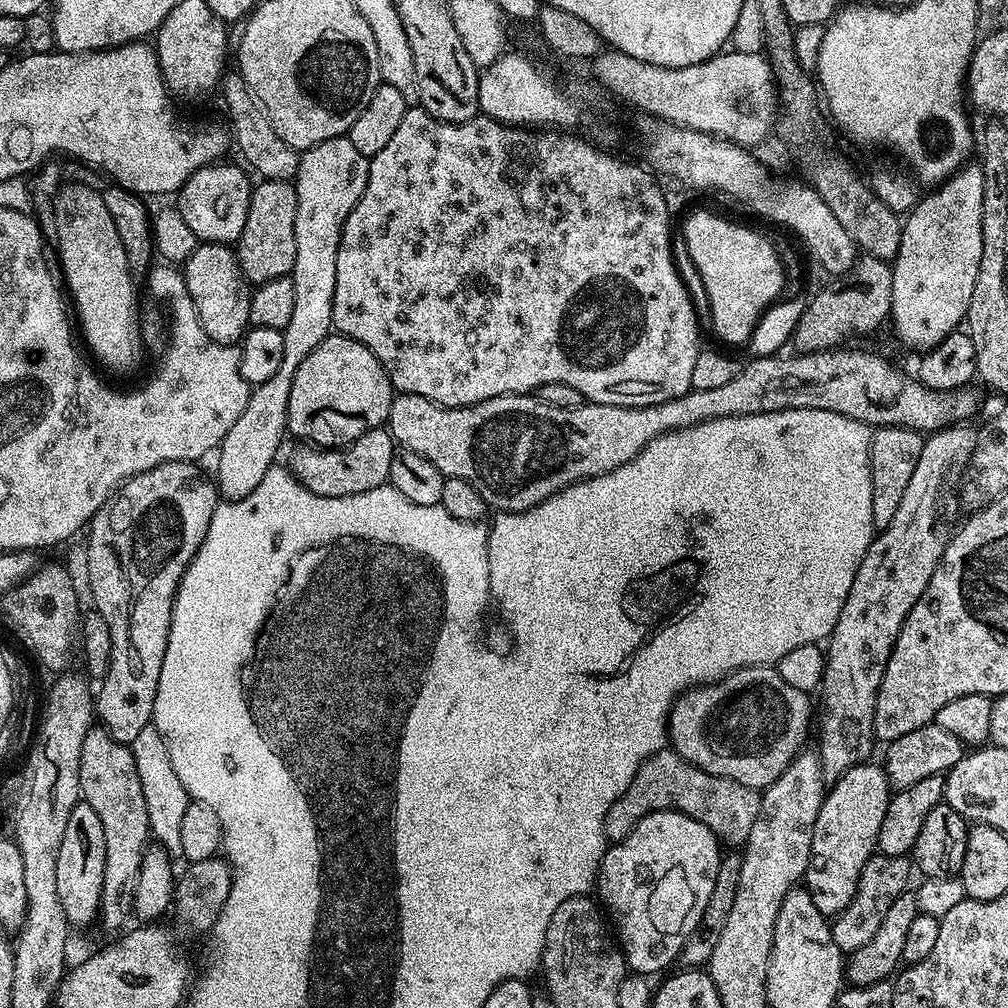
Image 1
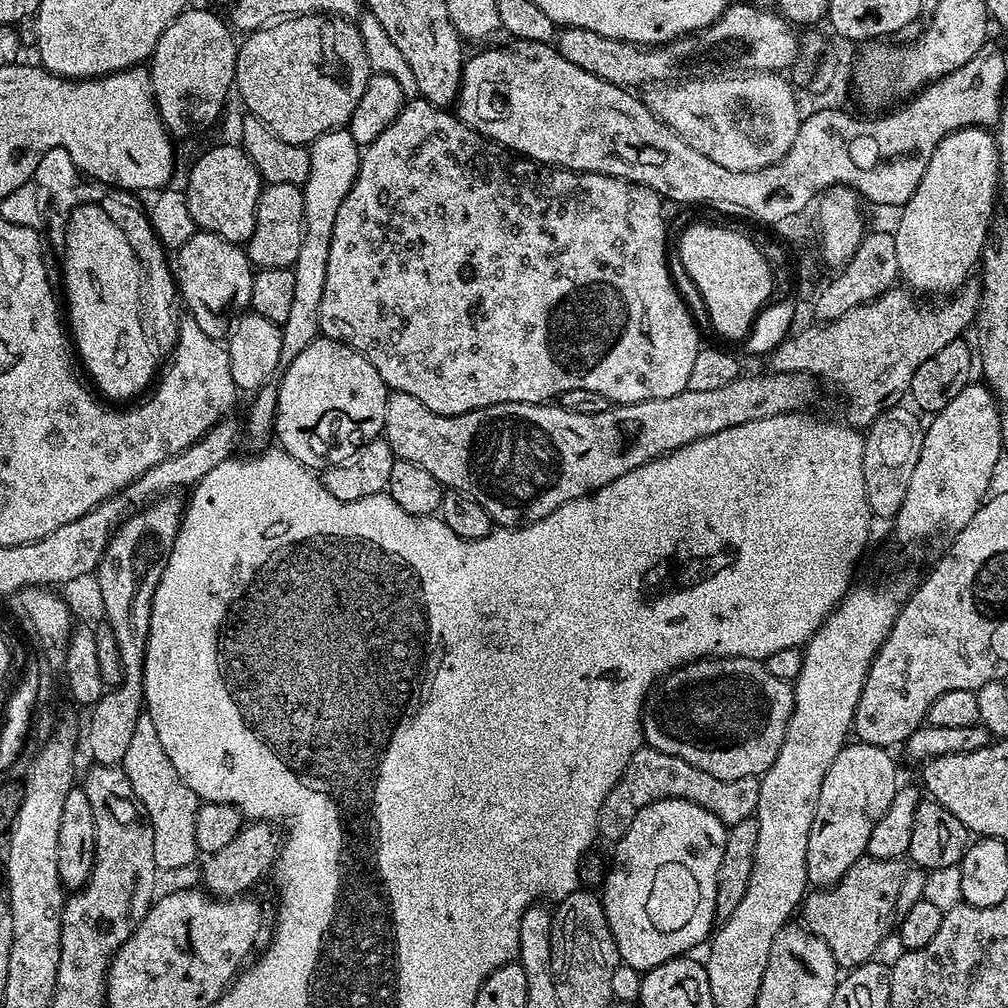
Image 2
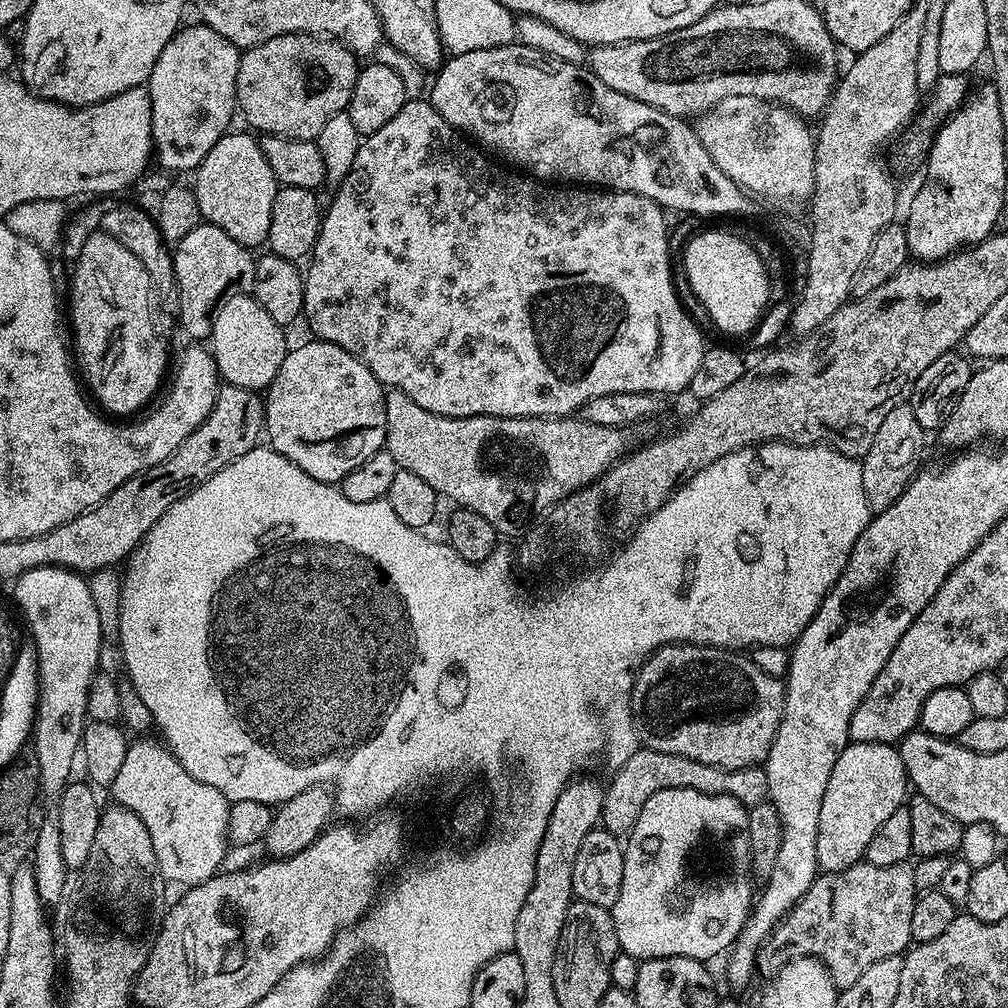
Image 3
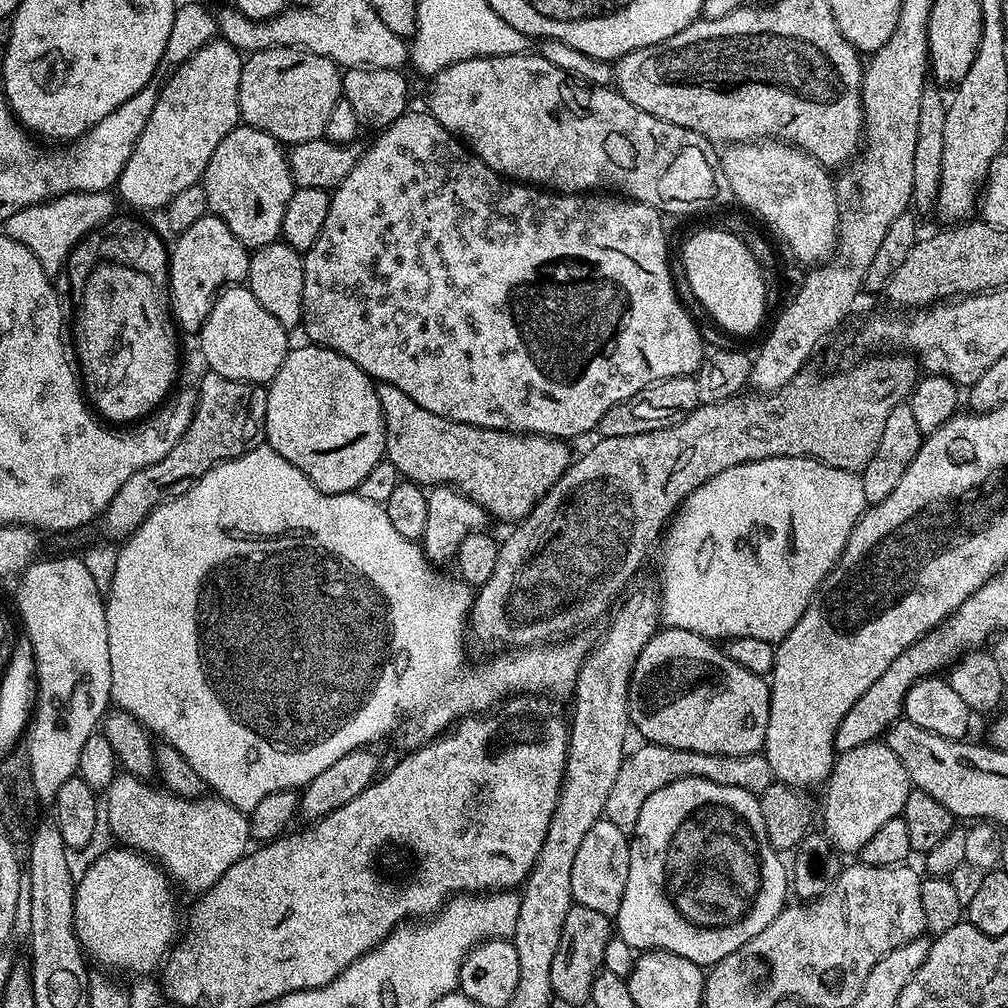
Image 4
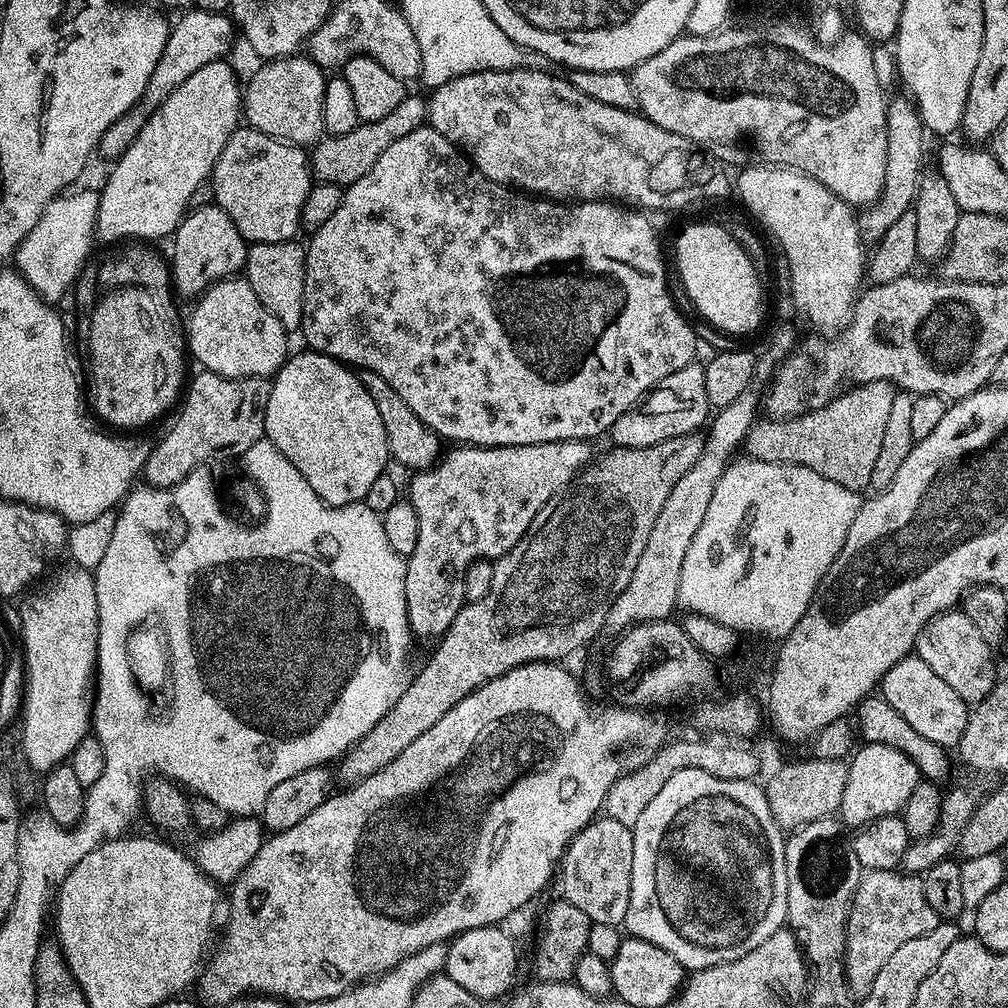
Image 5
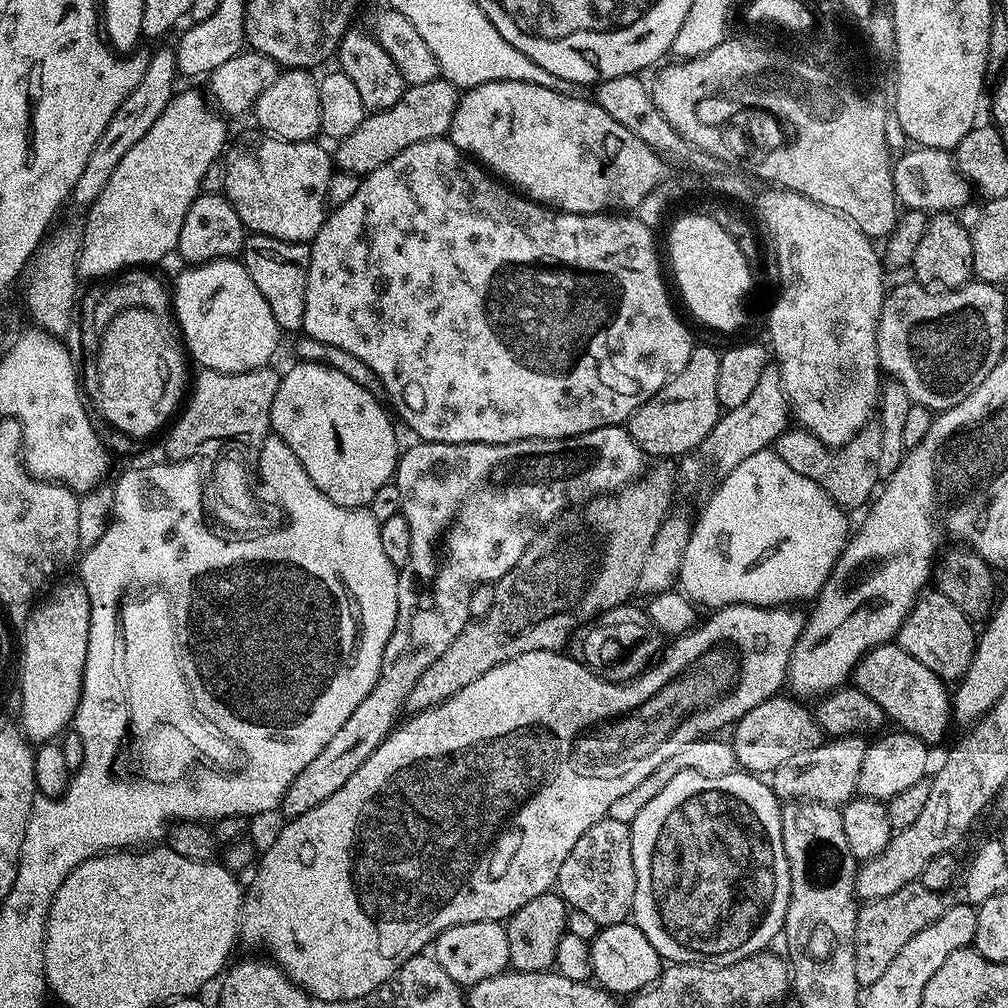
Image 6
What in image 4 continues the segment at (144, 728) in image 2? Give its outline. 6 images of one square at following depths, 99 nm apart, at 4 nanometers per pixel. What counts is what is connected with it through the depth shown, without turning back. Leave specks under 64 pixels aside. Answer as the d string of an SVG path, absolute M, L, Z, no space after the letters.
M125 772L117 773L104 796L105 823L108 822L111 832L120 839L117 841L156 860L173 881L178 884L180 882L186 889L196 892L195 894L208 891L234 862L247 853L251 841L248 816L217 796L205 796L193 801L158 786L152 788L148 784L151 783L141 777Z

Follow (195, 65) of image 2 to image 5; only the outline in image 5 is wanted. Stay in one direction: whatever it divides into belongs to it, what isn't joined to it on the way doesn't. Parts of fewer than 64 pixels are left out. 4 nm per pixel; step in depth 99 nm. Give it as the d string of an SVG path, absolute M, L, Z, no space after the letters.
M227 59L210 62L210 66L202 66L202 70L190 74L178 90L174 90L150 114L146 126L130 142L130 146L115 161L112 173L108 176L104 188L99 189L98 218L96 219L96 238L102 245L116 246L121 242L156 242L171 237L176 227L189 211L188 203L194 190L202 186L211 177L214 166L218 162L218 154L222 154L222 146L232 133L236 131L242 120L242 84L236 81L236 72L228 65Z

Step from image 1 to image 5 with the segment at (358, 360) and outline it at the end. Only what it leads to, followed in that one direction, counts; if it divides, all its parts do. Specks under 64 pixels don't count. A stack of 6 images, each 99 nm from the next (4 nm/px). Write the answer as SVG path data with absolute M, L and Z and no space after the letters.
M303 350L289 355L284 365L271 377L270 398L266 402L266 418L264 434L268 441L290 462L294 462L294 470L310 482L310 490L318 494L331 507L358 504L374 486L379 476L385 475L387 464L390 464L388 443L386 442L386 426L382 426L382 417L378 414L378 406L374 406L374 398L362 386L359 375L349 365L341 364L333 356L321 352Z

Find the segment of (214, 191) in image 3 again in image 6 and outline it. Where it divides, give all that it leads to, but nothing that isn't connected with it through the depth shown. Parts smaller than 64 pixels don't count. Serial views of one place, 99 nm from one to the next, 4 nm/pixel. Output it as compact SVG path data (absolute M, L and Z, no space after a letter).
M251 130L245 136L240 136L231 141L227 145L226 151L222 156L224 166L224 190L223 195L228 197L228 201L234 206L234 210L238 214L238 218L242 218L245 229L249 233L257 236L269 236L270 238L278 238L286 242L294 242L295 244L308 244L317 234L318 230L324 225L324 217L329 211L330 205L328 200L328 187L334 173L334 160L326 149L320 145L320 142L310 140L279 140L276 136L267 135L259 130Z

